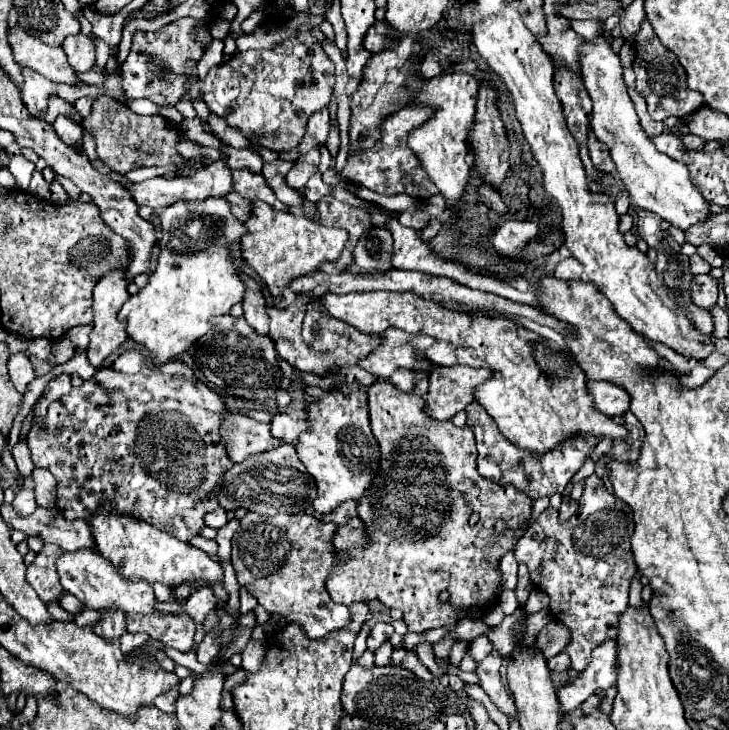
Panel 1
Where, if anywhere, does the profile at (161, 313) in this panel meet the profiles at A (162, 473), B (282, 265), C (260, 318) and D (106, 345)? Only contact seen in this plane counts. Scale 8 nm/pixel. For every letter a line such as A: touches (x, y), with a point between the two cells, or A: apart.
A: touches (158, 364)
B: touches (243, 232)
C: touches (243, 283)
D: touches (123, 320)

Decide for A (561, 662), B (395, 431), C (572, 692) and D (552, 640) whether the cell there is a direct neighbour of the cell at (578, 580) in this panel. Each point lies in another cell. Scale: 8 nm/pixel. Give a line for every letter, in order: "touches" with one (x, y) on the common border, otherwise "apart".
A: touches (568, 656)
B: touches (520, 537)
C: touches (592, 651)
D: touches (567, 631)

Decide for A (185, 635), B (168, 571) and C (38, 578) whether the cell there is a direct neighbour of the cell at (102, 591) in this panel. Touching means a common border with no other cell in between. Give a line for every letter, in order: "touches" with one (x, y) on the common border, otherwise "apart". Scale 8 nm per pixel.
A: touches (140, 612)
B: touches (119, 568)
C: touches (57, 572)

